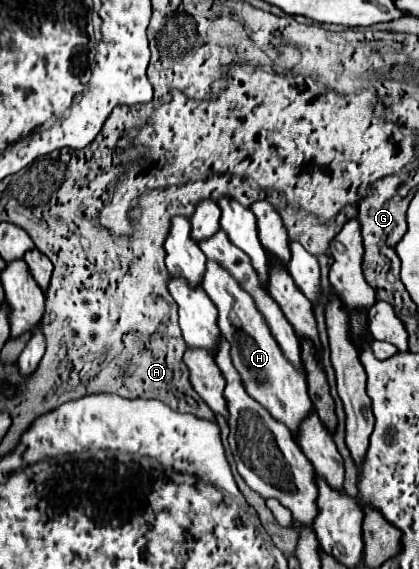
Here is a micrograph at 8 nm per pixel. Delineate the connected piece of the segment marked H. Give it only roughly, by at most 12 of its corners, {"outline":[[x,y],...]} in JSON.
{"outline":[[208,261],[202,289],[246,393],[296,437],[312,413],[254,301]]}

